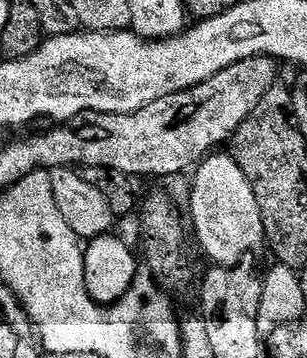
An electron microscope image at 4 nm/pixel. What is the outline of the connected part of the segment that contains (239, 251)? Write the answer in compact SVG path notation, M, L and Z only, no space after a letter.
M213 152L209 154L203 162L195 167L194 175L195 174L196 179L193 180L192 178L190 182L190 201L192 200L192 222L190 218L191 229L192 226L196 229L196 238L200 241L200 246L213 258L211 260L213 263L229 268L235 267L237 264L243 263L240 261L242 261L251 250L256 250L259 246L263 247L265 245L264 225L262 224L262 216L258 212L258 200L254 200L254 188L250 188L250 180L246 180L246 176L242 176L242 168L238 168L238 164L234 164L231 154L227 152Z

